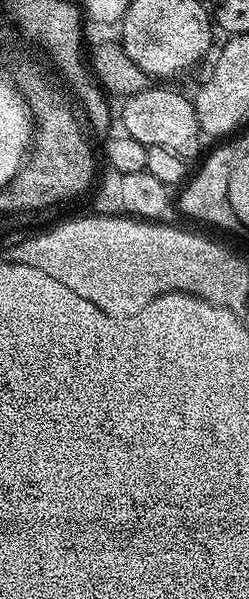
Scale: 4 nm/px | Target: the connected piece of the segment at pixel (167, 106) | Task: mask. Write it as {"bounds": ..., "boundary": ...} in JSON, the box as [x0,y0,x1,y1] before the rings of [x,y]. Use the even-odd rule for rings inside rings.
{"bounds":[122,87,205,159],"boundary":[[[148,87],[139,93],[133,93],[122,102],[123,129],[128,137],[137,139],[137,143],[147,147],[165,147],[165,151],[173,151],[179,157],[192,159],[199,153],[205,142],[201,131],[201,123],[197,123],[197,111],[194,100],[175,89],[154,89]]]}

